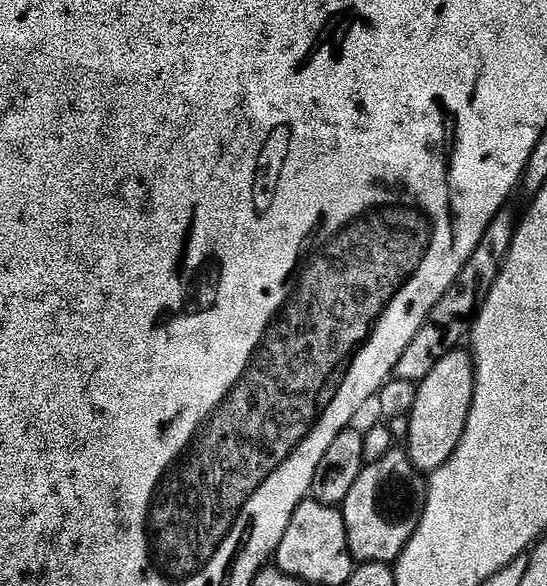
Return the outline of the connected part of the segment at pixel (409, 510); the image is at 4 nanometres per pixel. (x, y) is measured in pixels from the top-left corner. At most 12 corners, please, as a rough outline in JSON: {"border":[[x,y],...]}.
{"border":[[401,447],[340,506],[354,562],[396,562],[417,530],[419,474]]}

